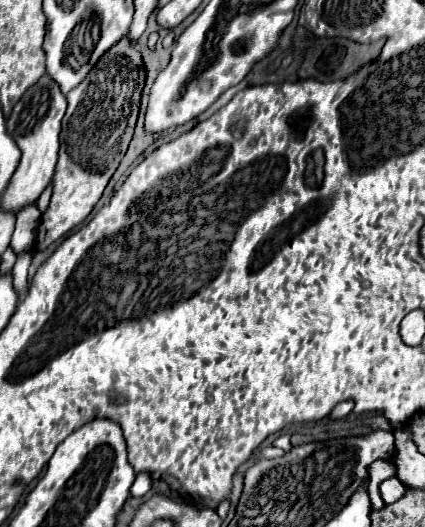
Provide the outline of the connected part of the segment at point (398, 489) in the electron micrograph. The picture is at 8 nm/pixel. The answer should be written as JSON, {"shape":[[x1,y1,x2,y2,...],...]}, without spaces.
{"shape":[[396,477,384,480,379,486,380,496,384,500,384,504,392,504,398,498,402,498,404,490,406,490,406,486,400,484]]}

